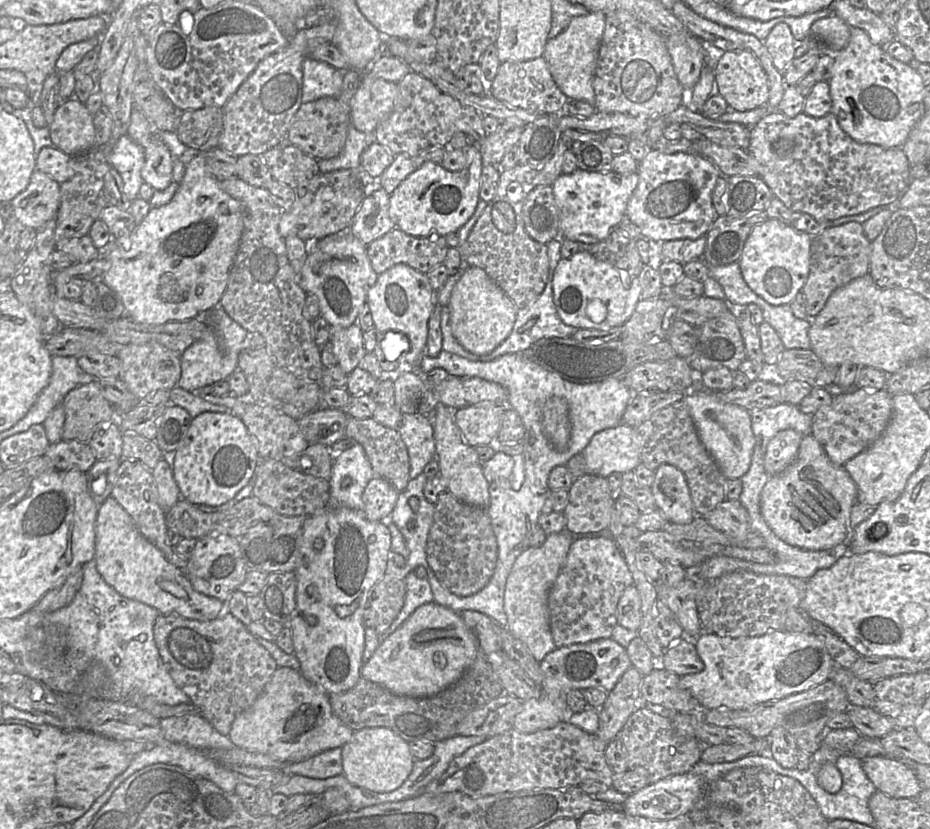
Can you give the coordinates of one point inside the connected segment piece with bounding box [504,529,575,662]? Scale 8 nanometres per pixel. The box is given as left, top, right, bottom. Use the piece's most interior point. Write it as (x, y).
(533, 574)

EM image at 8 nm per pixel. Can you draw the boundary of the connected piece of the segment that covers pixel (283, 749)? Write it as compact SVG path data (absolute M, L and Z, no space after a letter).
M278 667L255 702L235 717L228 737L239 748L269 755L279 762L295 763L323 751L343 747L351 740L354 732L336 716L329 696L316 684L307 680L300 671L290 667Z

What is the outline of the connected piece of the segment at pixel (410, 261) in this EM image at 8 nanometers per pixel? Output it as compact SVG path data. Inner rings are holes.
M394 228L367 245L373 270L379 275L396 264L407 264L428 274L444 263L448 253L444 236L415 237Z

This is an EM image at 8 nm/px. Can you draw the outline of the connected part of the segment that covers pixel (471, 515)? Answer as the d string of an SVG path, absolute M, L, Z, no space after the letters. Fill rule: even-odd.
M448 490L438 496L427 542L427 560L440 583L451 593L467 597L490 581L498 558L498 544L486 509L464 503Z

